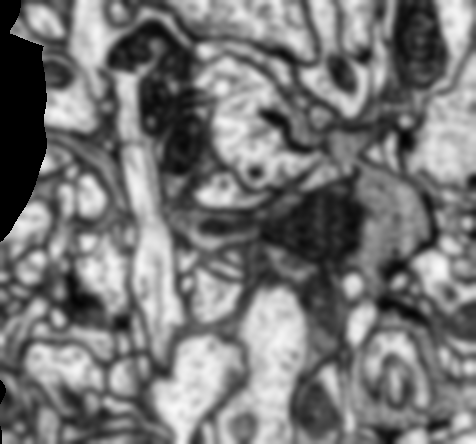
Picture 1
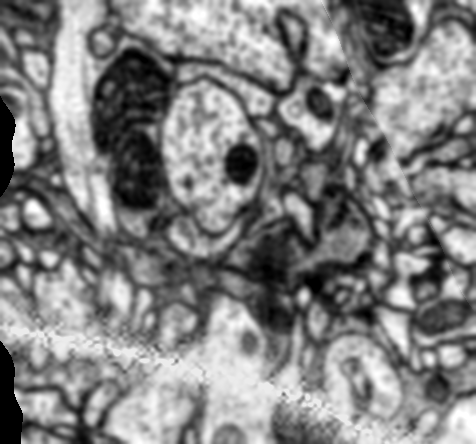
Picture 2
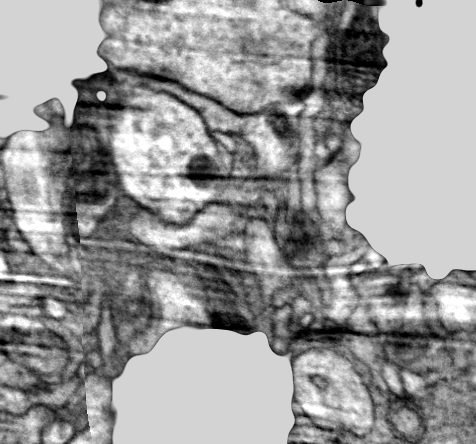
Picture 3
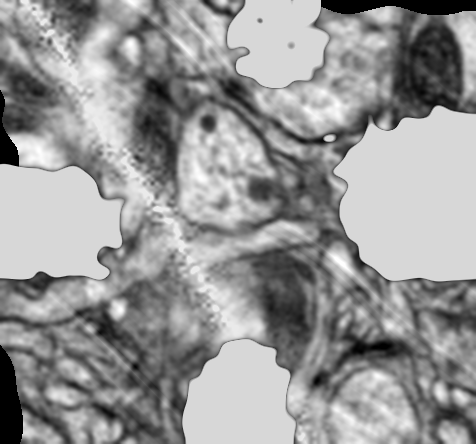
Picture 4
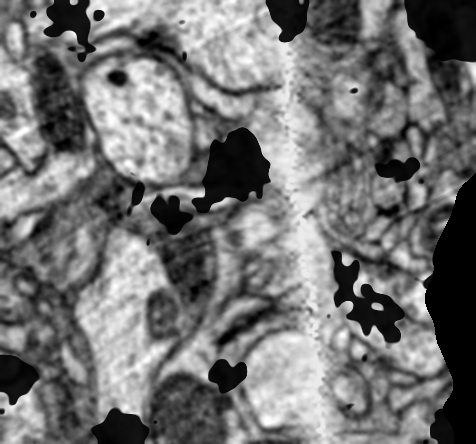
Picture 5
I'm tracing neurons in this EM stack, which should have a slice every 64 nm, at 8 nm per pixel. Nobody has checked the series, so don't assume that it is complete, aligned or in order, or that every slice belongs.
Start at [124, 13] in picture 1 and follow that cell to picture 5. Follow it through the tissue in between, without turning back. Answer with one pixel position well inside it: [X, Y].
[13, 41]

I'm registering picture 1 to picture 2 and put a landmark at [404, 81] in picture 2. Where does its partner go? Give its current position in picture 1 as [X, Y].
[444, 107]

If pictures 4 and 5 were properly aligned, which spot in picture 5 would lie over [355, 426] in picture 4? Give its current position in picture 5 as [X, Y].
[265, 395]

